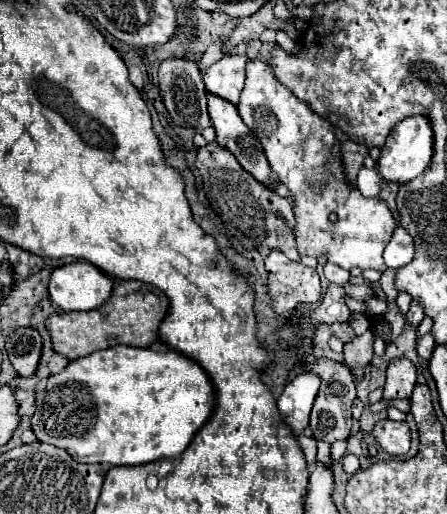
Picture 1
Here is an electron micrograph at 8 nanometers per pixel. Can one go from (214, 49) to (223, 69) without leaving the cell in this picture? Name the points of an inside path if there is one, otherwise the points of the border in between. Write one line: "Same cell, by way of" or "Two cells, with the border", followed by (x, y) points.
Two cells, with the border (201, 73), (204, 70), (206, 70), (206, 68), (212, 66), (214, 62), (218, 62), (218, 60), (220, 60), (220, 58), (223, 58), (224, 56)

